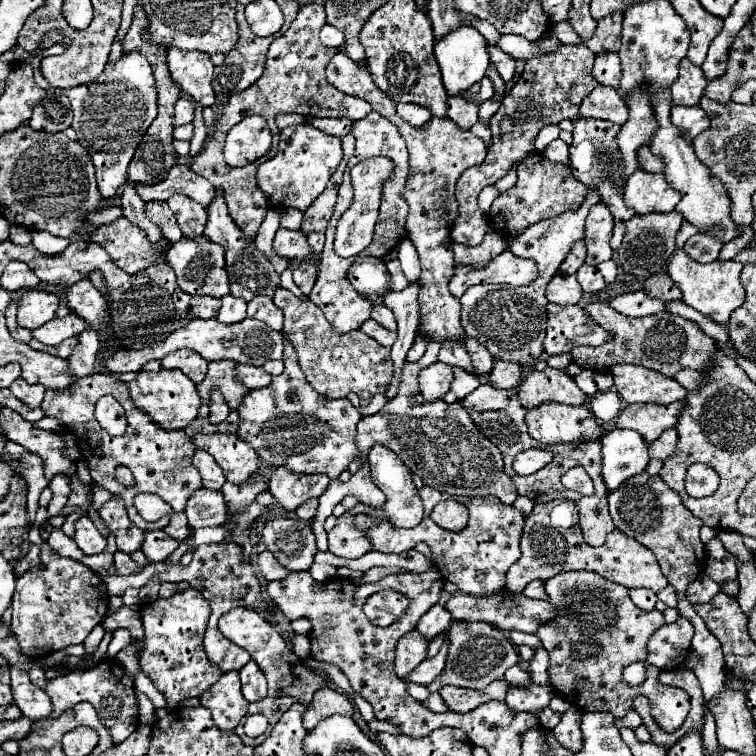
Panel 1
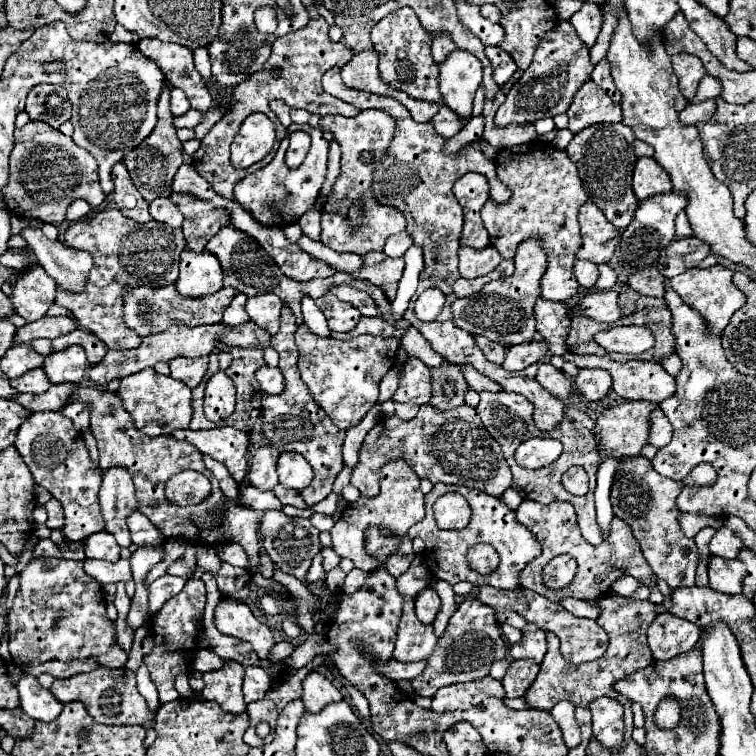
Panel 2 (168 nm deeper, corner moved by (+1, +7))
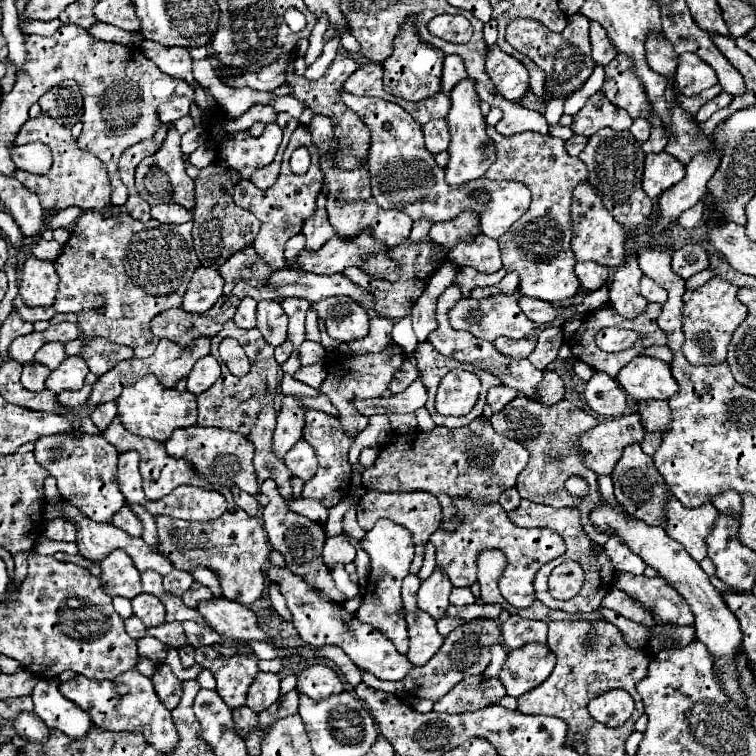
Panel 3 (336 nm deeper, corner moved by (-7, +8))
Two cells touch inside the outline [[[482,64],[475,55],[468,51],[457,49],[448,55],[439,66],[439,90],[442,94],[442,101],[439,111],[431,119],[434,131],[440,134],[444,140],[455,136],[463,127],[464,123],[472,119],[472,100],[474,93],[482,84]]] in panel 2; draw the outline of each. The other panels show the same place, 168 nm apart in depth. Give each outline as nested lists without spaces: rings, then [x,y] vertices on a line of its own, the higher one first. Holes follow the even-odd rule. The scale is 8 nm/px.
[[[457,49],[439,66],[441,105],[449,107],[463,123],[472,119],[474,93],[482,84],[482,64],[475,55]]]
[[[441,105],[439,111],[433,119],[431,119],[434,131],[440,134],[440,137],[444,140],[455,136],[463,127],[464,123],[459,119],[459,115],[456,115],[454,111],[451,111],[449,107]]]

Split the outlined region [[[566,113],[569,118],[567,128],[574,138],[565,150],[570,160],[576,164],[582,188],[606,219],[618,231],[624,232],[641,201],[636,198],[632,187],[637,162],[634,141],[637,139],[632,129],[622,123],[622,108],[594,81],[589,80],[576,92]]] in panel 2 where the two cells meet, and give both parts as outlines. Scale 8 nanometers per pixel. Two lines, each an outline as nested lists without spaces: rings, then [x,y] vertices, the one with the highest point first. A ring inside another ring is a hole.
[[[586,81],[572,98],[566,113],[569,118],[567,128],[573,135],[585,127],[598,123],[618,123],[623,121],[623,111],[594,81]]]
[[[622,122],[598,123],[585,127],[574,135],[565,149],[570,160],[576,164],[587,197],[620,232],[628,228],[637,206],[641,203],[632,187],[633,172],[637,162],[637,156],[634,154],[636,140],[632,129]]]

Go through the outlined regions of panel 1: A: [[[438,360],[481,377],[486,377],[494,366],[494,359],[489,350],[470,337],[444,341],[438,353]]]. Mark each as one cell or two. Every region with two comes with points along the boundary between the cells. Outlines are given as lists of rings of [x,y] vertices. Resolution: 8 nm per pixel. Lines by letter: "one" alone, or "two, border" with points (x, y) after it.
A: two, border (463, 340), (472, 367), (477, 373)

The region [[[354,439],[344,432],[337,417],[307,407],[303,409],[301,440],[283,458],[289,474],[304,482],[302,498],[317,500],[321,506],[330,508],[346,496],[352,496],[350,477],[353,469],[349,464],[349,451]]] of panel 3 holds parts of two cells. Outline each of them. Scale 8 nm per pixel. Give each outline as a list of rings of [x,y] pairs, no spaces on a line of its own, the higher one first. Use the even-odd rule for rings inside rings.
[[[305,407],[303,409],[301,439],[312,446],[318,459],[316,475],[309,478],[307,483],[304,483],[301,497],[317,500],[321,506],[330,508],[338,504],[340,500],[344,500],[346,496],[352,496],[350,477],[353,469],[349,464],[349,451],[352,444],[354,444],[355,437],[344,432],[339,419],[331,414]]]
[[[303,439],[298,440],[283,459],[289,474],[303,480],[304,483],[316,475],[318,459],[315,450]]]

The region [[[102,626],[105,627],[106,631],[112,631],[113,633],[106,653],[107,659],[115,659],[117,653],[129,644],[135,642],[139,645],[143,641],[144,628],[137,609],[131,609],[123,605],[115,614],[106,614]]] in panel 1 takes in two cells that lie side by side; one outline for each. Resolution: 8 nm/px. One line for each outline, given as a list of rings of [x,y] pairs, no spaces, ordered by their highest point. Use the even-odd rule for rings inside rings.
[[[123,605],[115,614],[106,614],[102,626],[105,627],[106,631],[129,631],[132,636],[132,641],[137,645],[143,641],[144,628],[137,609],[131,609]]]
[[[118,630],[118,631],[112,631],[112,633],[113,633],[113,637],[111,639],[111,643],[109,644],[106,653],[107,659],[115,659],[117,653],[121,652],[123,648],[133,643],[132,636],[129,631]]]

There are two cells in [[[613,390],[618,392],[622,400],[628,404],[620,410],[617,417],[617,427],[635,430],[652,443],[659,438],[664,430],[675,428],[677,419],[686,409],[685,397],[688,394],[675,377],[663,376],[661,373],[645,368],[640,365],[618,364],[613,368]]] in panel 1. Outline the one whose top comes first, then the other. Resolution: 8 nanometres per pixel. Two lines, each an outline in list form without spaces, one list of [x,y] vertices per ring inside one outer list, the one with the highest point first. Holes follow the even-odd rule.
[[[618,364],[613,368],[613,390],[618,392],[622,400],[627,403],[673,403],[684,401],[688,394],[675,377],[663,376],[661,373],[645,368],[640,365]]]
[[[684,401],[673,403],[628,403],[620,410],[617,417],[617,427],[635,430],[652,443],[659,438],[664,430],[675,428],[677,419],[686,409]]]

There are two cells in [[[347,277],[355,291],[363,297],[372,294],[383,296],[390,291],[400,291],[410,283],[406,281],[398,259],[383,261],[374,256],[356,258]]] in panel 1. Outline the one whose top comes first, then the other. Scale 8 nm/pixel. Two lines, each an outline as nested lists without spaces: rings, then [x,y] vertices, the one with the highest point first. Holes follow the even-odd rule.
[[[374,256],[356,258],[347,272],[352,286],[363,297],[372,294],[383,296],[390,292],[390,274],[386,261]]]
[[[398,259],[386,260],[386,270],[389,270],[390,274],[390,291],[400,291],[405,289],[410,283],[406,281],[405,274],[402,273],[402,269]]]

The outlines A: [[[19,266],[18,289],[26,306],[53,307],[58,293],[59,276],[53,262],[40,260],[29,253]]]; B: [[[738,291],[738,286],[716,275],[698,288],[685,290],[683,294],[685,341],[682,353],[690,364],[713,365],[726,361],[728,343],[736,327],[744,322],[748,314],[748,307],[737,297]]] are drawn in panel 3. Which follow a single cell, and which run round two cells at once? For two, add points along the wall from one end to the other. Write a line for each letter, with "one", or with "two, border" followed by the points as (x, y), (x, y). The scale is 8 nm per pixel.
A: one
B: one

